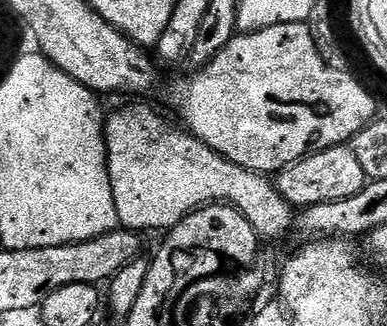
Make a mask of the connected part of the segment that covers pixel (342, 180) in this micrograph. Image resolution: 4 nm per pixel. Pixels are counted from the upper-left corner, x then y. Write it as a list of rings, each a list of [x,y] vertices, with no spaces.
[[[343,144],[327,150],[318,150],[291,166],[285,166],[276,175],[276,185],[280,196],[284,196],[284,200],[291,208],[305,208],[336,200],[348,200],[348,196],[356,196],[366,186],[366,174],[367,167],[356,161],[356,156],[349,145]]]

